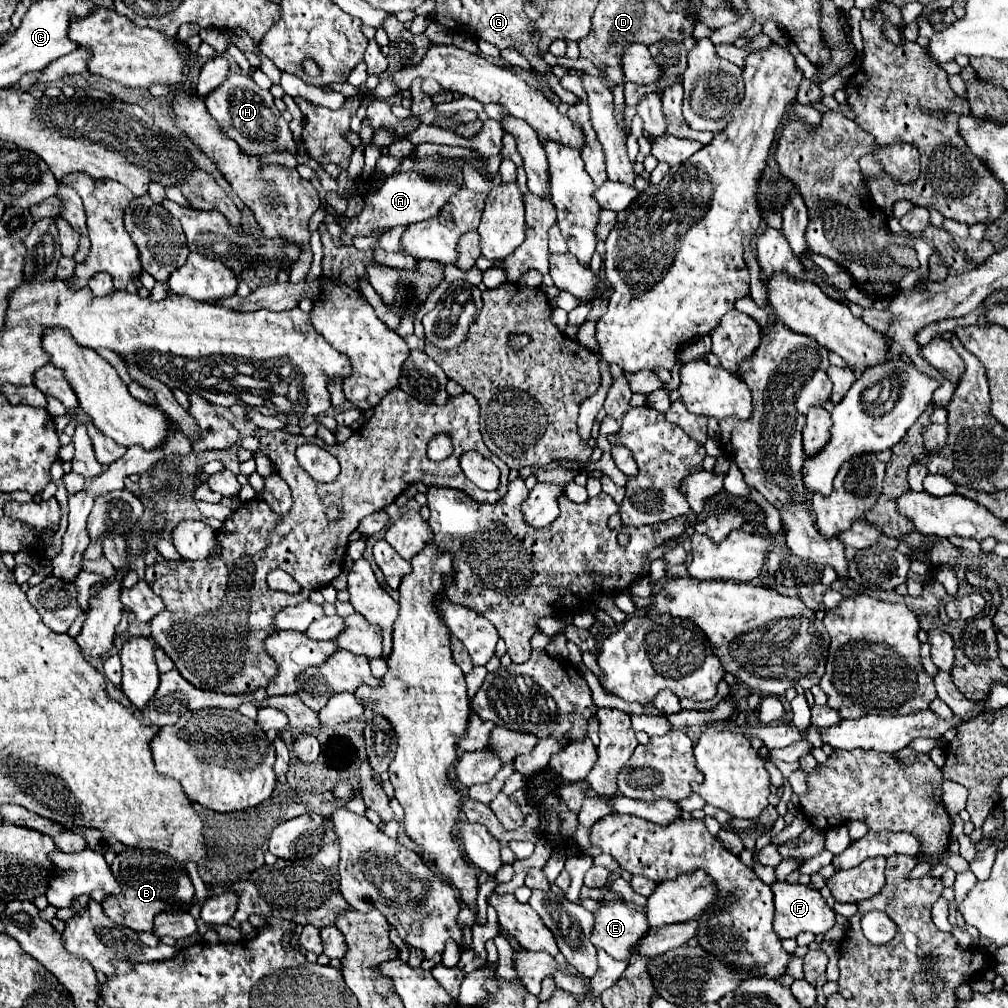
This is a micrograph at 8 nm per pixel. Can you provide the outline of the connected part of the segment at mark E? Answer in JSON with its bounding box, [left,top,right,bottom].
[591,899,647,961]

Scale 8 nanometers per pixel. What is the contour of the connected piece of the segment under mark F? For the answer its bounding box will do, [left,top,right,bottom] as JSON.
[771,883,835,937]

